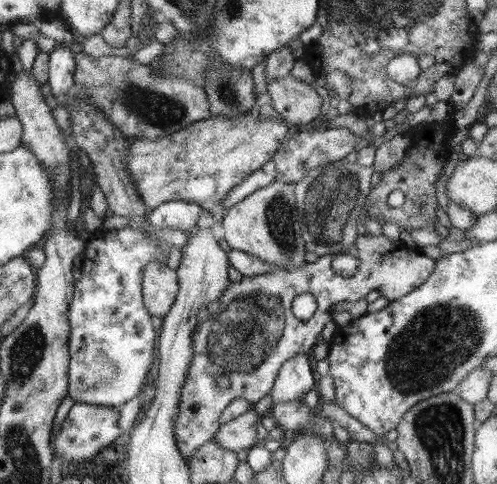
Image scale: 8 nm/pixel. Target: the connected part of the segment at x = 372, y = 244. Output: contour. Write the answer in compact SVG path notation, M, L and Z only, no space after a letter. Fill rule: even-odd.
M370 233L358 235L355 243L349 245L344 252L359 260L358 270L346 278L336 274L331 268L331 260L335 255L324 255L318 257L314 262L304 263L294 272L276 269L266 274L243 276L239 282L230 281L227 284L226 290L219 296L218 312L211 315L212 318L203 320L191 336L194 360L186 374L186 386L182 386L182 392L180 392L180 404L178 404L180 410L178 410L176 424L174 424L175 442L186 462L189 462L194 451L205 442L214 439L218 429L221 429L220 416L232 400L245 398L250 404L258 403L270 394L282 364L294 356L308 357L310 349L314 349L321 340L322 329L327 322L334 322L338 328L351 322L350 313L338 308L339 302L345 304L344 302L362 300L371 290L380 290L381 296L389 301L398 300L424 284L435 267L434 259L422 254L418 249L404 246L401 240L393 243L383 234L379 236ZM304 292L315 296L317 302L315 315L308 320L300 320L292 312L292 301L298 294ZM222 375L230 381L228 390L222 391L218 388L218 377Z

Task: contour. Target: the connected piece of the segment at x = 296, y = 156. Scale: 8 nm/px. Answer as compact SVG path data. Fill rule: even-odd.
M346 127L322 128L322 130L314 128L310 131L299 131L292 135L291 140L287 141L287 146L282 141L280 148L272 158L272 162L274 162L275 169L279 174L279 180L294 186L312 168L346 159L346 156L354 152L357 142L356 134Z

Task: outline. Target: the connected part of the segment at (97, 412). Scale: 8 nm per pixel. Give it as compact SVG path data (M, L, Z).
M75 403L59 430L57 432L52 430L50 441L53 454L62 456L64 463L90 461L100 450L110 446L122 434L118 419L117 408Z

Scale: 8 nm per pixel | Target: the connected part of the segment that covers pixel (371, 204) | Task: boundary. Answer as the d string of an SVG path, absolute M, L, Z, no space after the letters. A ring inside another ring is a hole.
M435 121L425 124L421 130L415 130L404 158L384 172L382 179L368 193L364 206L368 211L368 217L377 218L382 225L392 220L410 233L418 231L420 228L426 228L428 224L433 226L436 224L438 201L435 194L438 174L442 172L442 167L452 151L459 151L458 147L449 148L447 142L454 137L454 133L460 128L460 125L452 127L452 123L447 124L444 132L441 131L443 123L443 121ZM394 190L401 190L405 194L405 203L401 207L391 207L387 203L388 195Z

